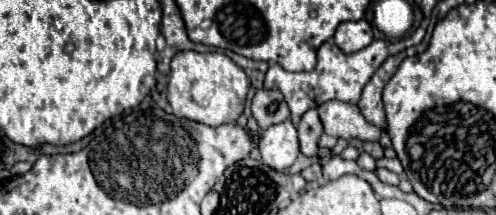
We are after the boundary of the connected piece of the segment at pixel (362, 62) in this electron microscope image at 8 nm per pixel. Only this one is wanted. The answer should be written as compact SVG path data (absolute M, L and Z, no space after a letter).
M334 40L324 42L318 48L318 64L312 72L286 72L280 64L270 64L266 78L264 78L264 88L278 88L292 112L292 122L298 126L300 118L304 116L304 112L308 112L310 108L316 108L328 100L340 100L340 102L350 102L356 104L360 100L362 88L364 84L372 78L372 72L376 72L376 68L380 68L380 64L388 58L388 44L384 46L382 40L374 40L370 46L354 52L354 54L344 54Z

